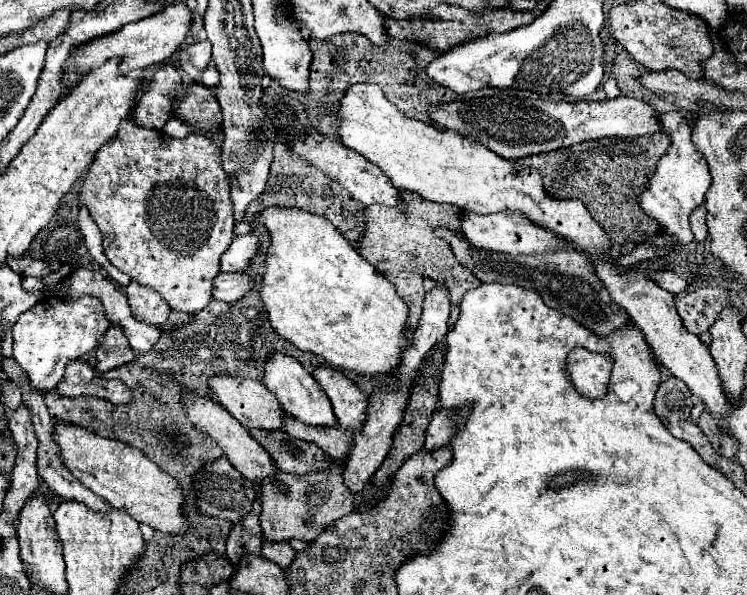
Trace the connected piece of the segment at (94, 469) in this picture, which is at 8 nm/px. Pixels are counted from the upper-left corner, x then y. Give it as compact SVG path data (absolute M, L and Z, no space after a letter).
M54 424L54 440L62 450L66 468L90 490L110 502L112 508L124 508L136 522L148 524L166 534L184 534L190 530L184 516L184 494L180 484L148 460L138 448L124 442L102 438L74 424Z

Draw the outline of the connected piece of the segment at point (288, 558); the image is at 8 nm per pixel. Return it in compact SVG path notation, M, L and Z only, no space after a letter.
M264 542L264 546L262 546L262 556L276 562L284 570L288 570L290 564L294 562L294 558L296 558L294 554L296 552L288 542L272 542L272 544Z

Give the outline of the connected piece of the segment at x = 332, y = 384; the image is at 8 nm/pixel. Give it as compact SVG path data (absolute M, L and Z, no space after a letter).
M316 368L312 376L328 394L340 428L360 432L362 422L366 422L366 406L368 406L366 394L362 394L358 386L352 380L348 380L340 370Z

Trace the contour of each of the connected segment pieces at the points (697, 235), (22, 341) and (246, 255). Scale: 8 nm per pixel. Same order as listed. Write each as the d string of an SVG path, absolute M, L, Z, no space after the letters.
M704 204L696 206L690 214L690 226L692 226L692 232L694 232L694 240L704 240L708 230L706 230L706 208Z
M46 296L34 308L20 314L18 322L14 324L14 360L22 370L26 370L30 386L40 394L46 394L48 390L56 388L56 384L63 378L69 361L81 358L98 346L107 327L104 306L96 296Z
M246 234L246 236L236 236L234 242L230 244L230 248L222 254L222 272L242 272L246 270L254 256L260 250L260 240L254 234Z

